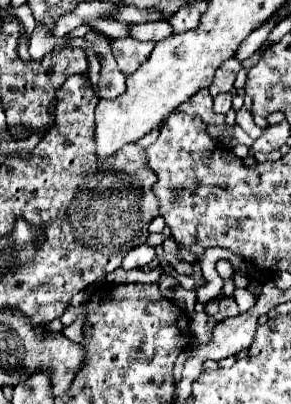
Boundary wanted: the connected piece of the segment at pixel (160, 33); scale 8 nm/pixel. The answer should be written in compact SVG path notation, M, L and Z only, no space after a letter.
M154 21L154 23L140 23L140 25L132 25L130 29L130 37L138 39L138 41L162 41L166 37L172 35L172 25L168 21Z

